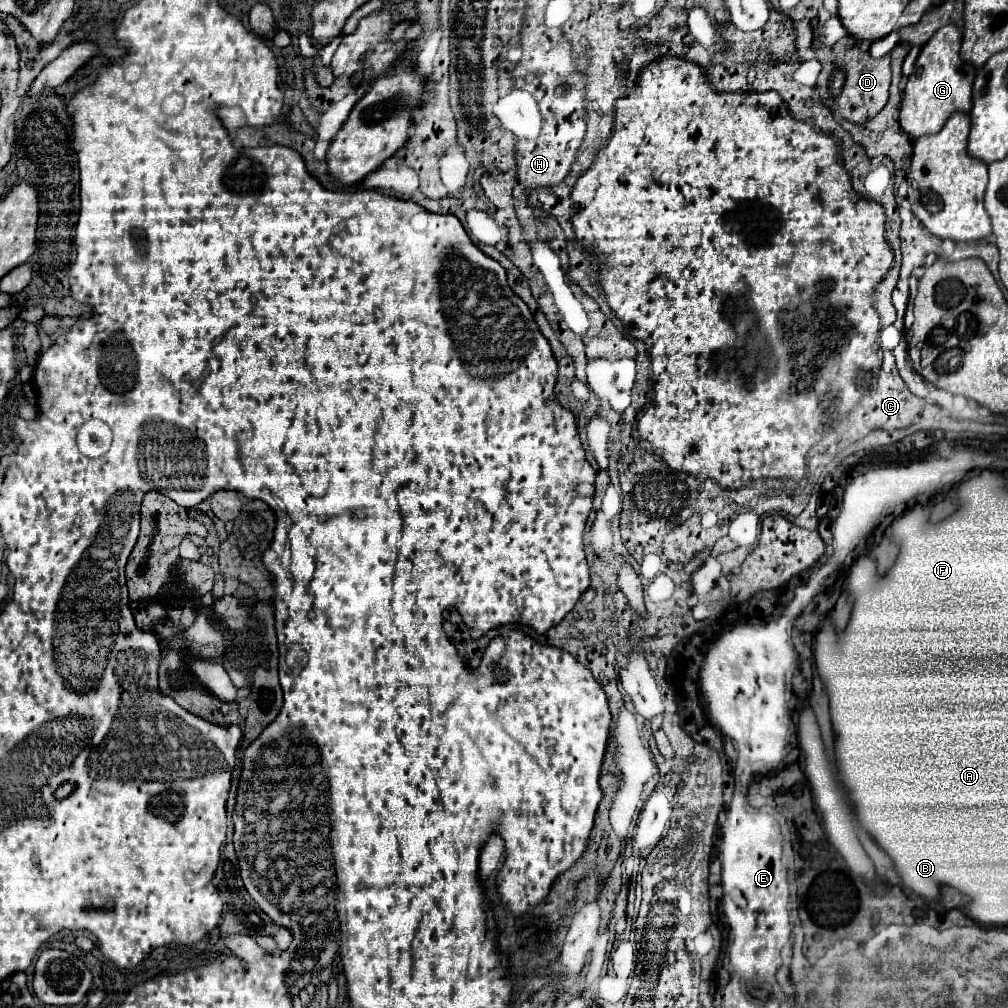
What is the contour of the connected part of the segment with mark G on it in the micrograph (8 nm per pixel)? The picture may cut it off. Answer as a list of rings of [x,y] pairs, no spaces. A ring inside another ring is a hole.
[[[945,25],[921,47],[913,73],[907,79],[907,87],[903,91],[899,109],[899,125],[903,133],[907,133],[911,139],[935,135],[943,129],[945,121],[953,113],[971,111],[971,87],[975,79],[975,67],[961,61],[959,49],[961,31],[955,25]]]

